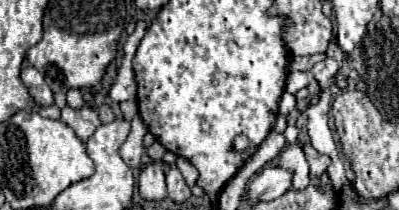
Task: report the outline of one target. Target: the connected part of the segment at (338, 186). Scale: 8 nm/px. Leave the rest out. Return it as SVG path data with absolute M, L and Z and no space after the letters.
M336 158L336 160L332 160L332 164L328 166L328 178L330 178L330 182L334 184L334 190L336 192L340 192L342 190L342 186L346 184L346 174L344 174L344 164L342 164L342 160L340 158Z

